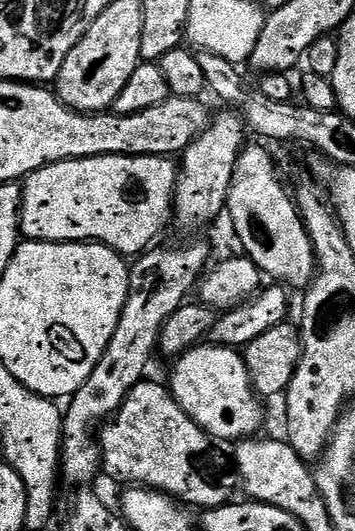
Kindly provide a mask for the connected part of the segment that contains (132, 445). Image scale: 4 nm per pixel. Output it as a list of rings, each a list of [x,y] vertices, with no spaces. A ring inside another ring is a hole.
[[[142,380],[135,384],[127,400],[123,400],[117,413],[99,431],[101,465],[104,473],[109,473],[117,482],[129,482],[125,484],[160,490],[184,505],[199,507],[199,510],[226,505],[230,501],[231,486],[224,468],[219,466],[216,456],[211,453],[213,444],[209,435],[187,416],[187,412],[183,412],[168,385],[161,383],[160,386],[157,382],[149,381]]]

